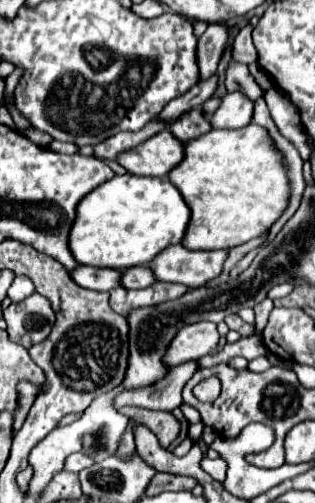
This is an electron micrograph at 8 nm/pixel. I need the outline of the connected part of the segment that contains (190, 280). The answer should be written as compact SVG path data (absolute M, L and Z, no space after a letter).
M174 245L160 251L158 259L150 263L150 269L158 281L182 283L194 289L218 277L224 259L226 251L190 251L182 245Z

